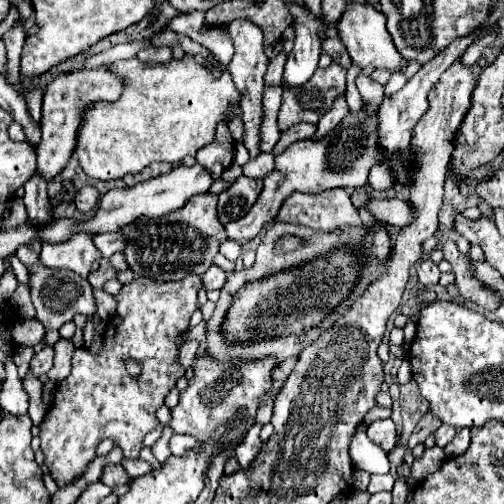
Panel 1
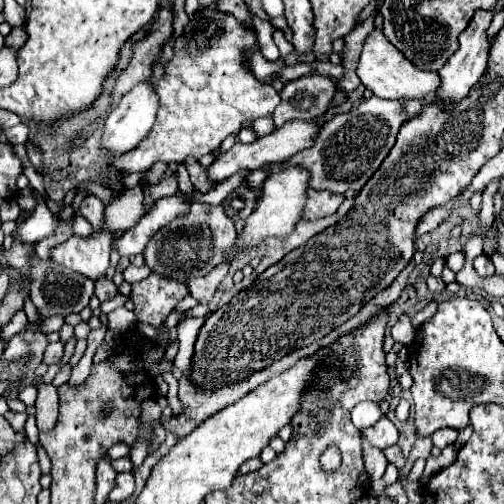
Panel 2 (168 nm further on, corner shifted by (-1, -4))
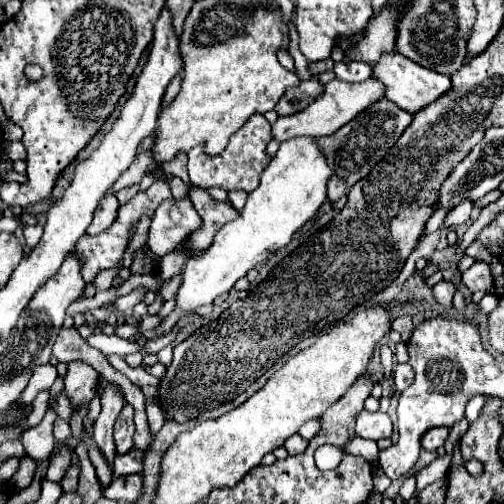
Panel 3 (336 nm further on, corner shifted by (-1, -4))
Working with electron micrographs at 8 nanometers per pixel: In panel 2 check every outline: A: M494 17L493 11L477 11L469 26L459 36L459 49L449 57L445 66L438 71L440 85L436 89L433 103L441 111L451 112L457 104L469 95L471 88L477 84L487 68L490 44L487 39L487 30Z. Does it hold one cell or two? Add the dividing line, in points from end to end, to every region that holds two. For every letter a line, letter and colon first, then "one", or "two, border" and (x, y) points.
A: one

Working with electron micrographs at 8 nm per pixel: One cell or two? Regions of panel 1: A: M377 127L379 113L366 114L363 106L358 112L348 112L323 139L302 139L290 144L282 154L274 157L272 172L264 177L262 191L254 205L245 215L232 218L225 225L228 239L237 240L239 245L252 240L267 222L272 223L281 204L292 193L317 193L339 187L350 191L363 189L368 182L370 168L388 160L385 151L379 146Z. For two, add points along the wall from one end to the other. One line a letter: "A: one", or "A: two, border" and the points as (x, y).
A: one

